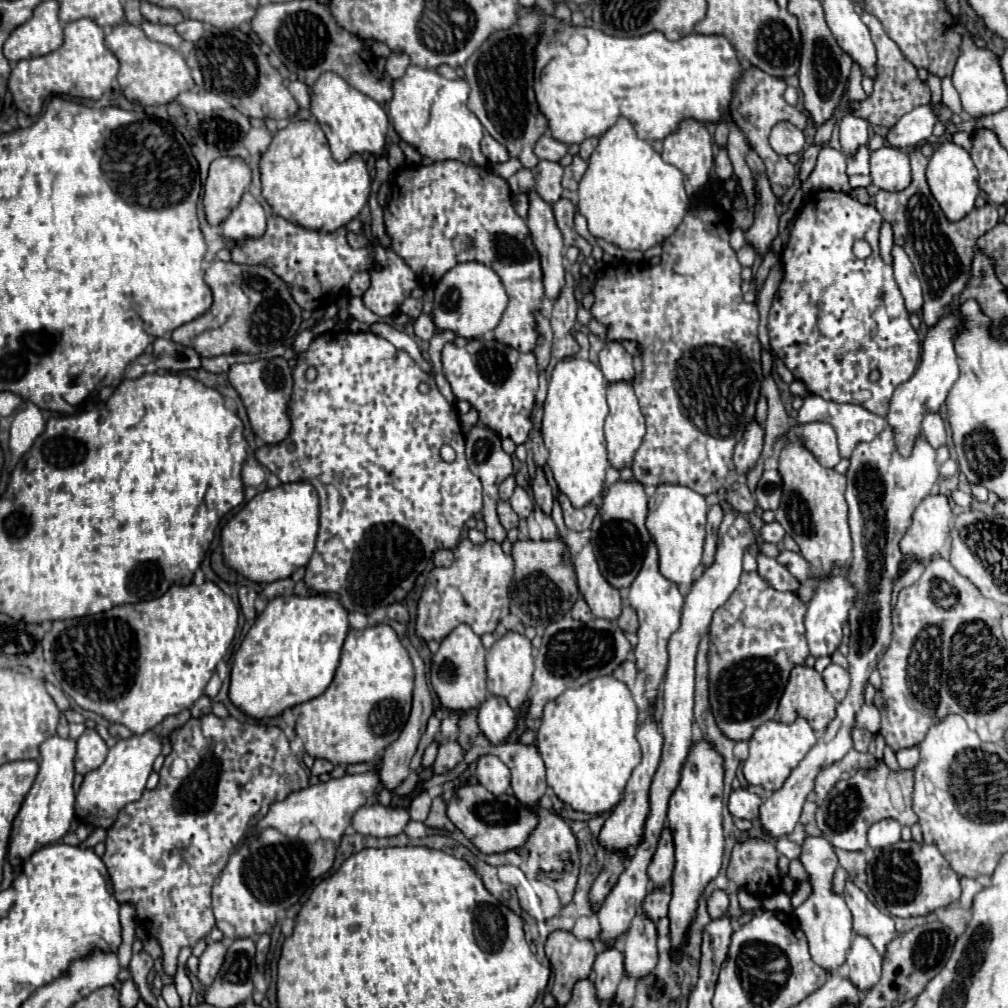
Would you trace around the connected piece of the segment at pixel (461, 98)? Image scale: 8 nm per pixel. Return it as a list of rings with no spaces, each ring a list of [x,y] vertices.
[[[410,64],[406,74],[392,82],[392,92],[394,98],[388,104],[388,118],[406,144],[432,160],[460,160],[464,164],[486,166],[488,160],[480,150],[484,128],[476,114],[468,110],[470,88],[466,80],[448,80],[436,70]]]

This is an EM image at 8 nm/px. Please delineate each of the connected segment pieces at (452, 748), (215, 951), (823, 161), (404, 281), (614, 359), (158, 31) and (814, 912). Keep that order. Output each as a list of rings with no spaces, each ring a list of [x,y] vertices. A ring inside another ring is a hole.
[[[444,742],[444,744],[440,744],[436,762],[432,766],[434,774],[446,774],[448,770],[452,770],[462,760],[462,756],[464,756],[464,752],[462,752],[458,742]]]
[[[210,942],[204,950],[204,954],[200,956],[200,968],[198,968],[198,980],[208,986],[212,984],[212,980],[216,978],[222,962],[226,956],[226,946],[224,942]]]
[[[824,146],[818,154],[818,162],[812,174],[802,182],[802,192],[820,192],[820,190],[836,190],[836,192],[850,192],[848,174],[846,174],[846,160],[842,152]]]
[[[378,242],[374,244],[376,260],[380,262],[382,270],[372,272],[372,284],[364,292],[362,300],[366,308],[370,308],[380,318],[390,318],[404,302],[404,292],[408,298],[410,292],[418,286],[418,280],[416,274],[404,264],[404,260],[400,260],[400,256],[382,248]]]
[[[618,342],[604,344],[600,352],[600,368],[602,368],[606,382],[610,384],[632,382],[636,376],[634,366],[632,366],[632,356]]]
[[[142,20],[140,28],[144,30],[144,34],[154,40],[154,42],[162,42],[162,44],[168,44],[172,48],[180,48],[182,40],[180,36],[176,36],[176,30],[174,26],[164,26],[164,24],[152,24],[148,20]]]
[[[808,836],[802,844],[800,862],[802,862],[804,870],[808,872],[808,882],[812,886],[812,894],[796,908],[794,916],[796,916],[802,932],[808,938],[812,960],[816,960],[816,964],[820,964],[824,970],[834,970],[846,960],[846,952],[850,948],[850,936],[852,936],[852,916],[846,906],[846,900],[842,894],[832,890],[832,880],[834,880],[834,872],[838,868],[838,858],[836,858],[832,844],[828,844],[826,838]]]

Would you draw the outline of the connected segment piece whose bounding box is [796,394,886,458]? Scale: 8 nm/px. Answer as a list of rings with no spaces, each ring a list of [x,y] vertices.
[[[808,394],[804,398],[804,406],[798,412],[798,424],[810,424],[810,422],[828,422],[834,426],[836,434],[838,434],[838,444],[840,444],[840,454],[842,458],[850,458],[850,454],[854,452],[854,448],[860,442],[870,442],[874,440],[884,428],[886,428],[886,420],[868,412],[864,406],[860,404],[838,404],[838,402],[828,402],[820,396]]]

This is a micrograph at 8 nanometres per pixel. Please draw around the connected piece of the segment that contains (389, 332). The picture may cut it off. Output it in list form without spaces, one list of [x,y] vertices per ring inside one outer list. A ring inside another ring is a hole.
[[[386,322],[372,324],[372,326],[370,326],[370,330],[372,330],[374,334],[378,334],[378,336],[386,338],[388,342],[392,342],[396,348],[400,348],[400,350],[404,350],[404,352],[408,352],[416,362],[420,362],[420,366],[422,366],[422,368],[430,370],[428,362],[424,362],[424,358],[422,358],[422,354],[420,354],[420,350],[418,350],[416,342],[414,342],[408,334],[404,334],[404,332],[396,330],[394,326],[390,326],[390,324],[386,324]]]

